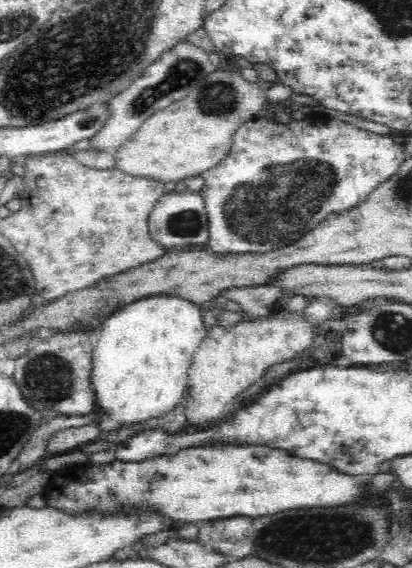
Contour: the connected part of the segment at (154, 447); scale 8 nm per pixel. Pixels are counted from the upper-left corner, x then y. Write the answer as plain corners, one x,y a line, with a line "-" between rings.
161,429
154,432
146,430
118,442
116,450
113,450
115,461
123,463
154,461
158,456
162,457
169,447
165,443
167,436
164,432

